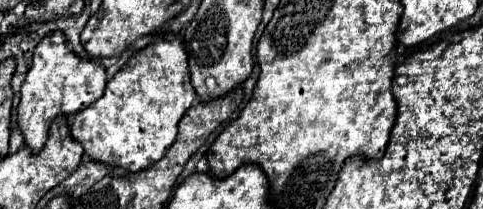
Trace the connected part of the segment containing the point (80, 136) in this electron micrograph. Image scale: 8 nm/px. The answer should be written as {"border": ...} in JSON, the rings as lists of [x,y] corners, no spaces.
{"border":[[[169,34],[167,38],[155,38],[151,46],[129,58],[129,62],[107,82],[107,88],[97,102],[87,106],[73,118],[71,136],[85,148],[85,154],[91,160],[113,168],[125,168],[129,172],[139,172],[165,156],[175,140],[177,122],[195,100],[197,94],[189,80],[187,56],[181,40],[173,34]]]}

